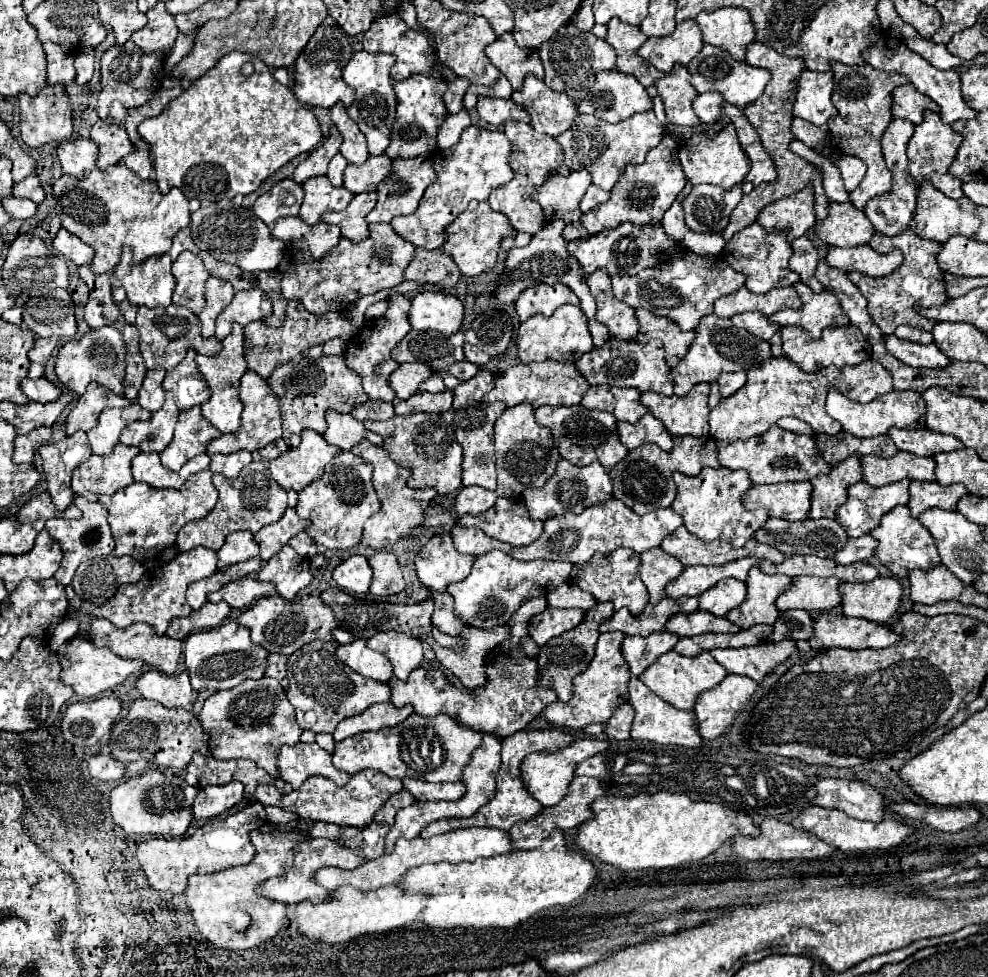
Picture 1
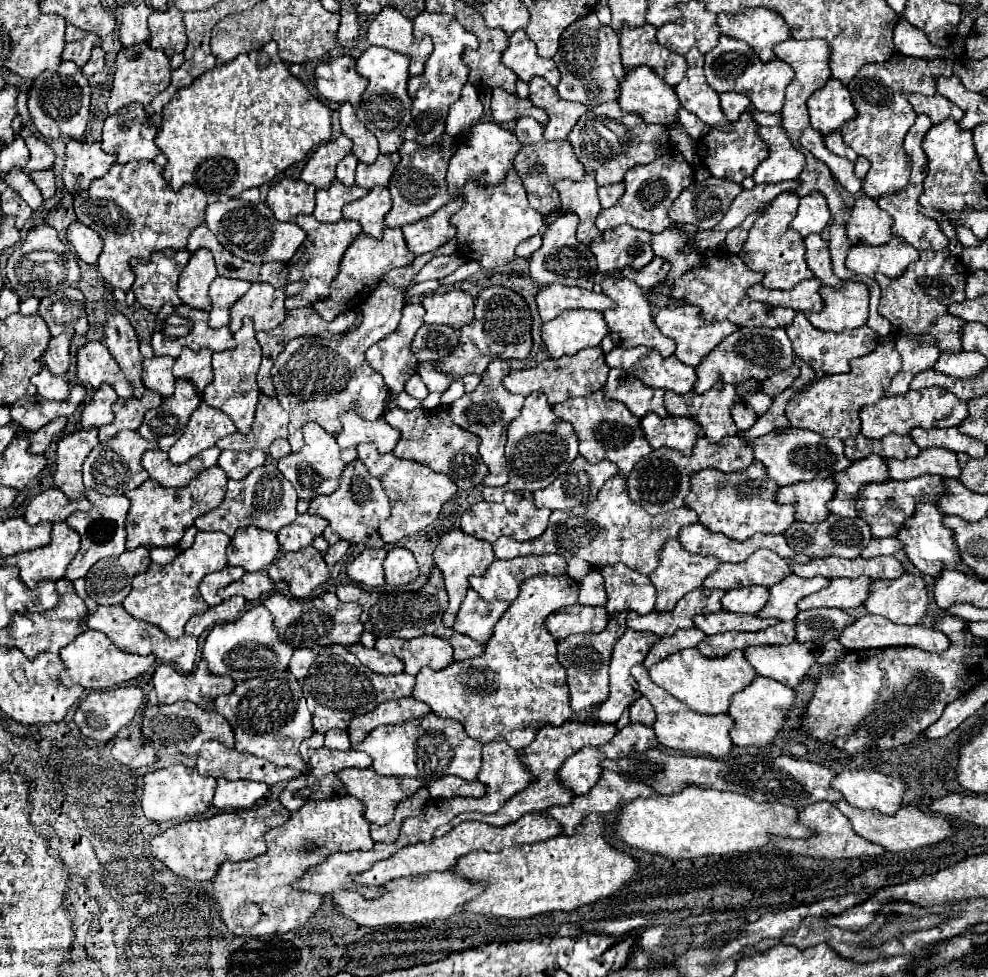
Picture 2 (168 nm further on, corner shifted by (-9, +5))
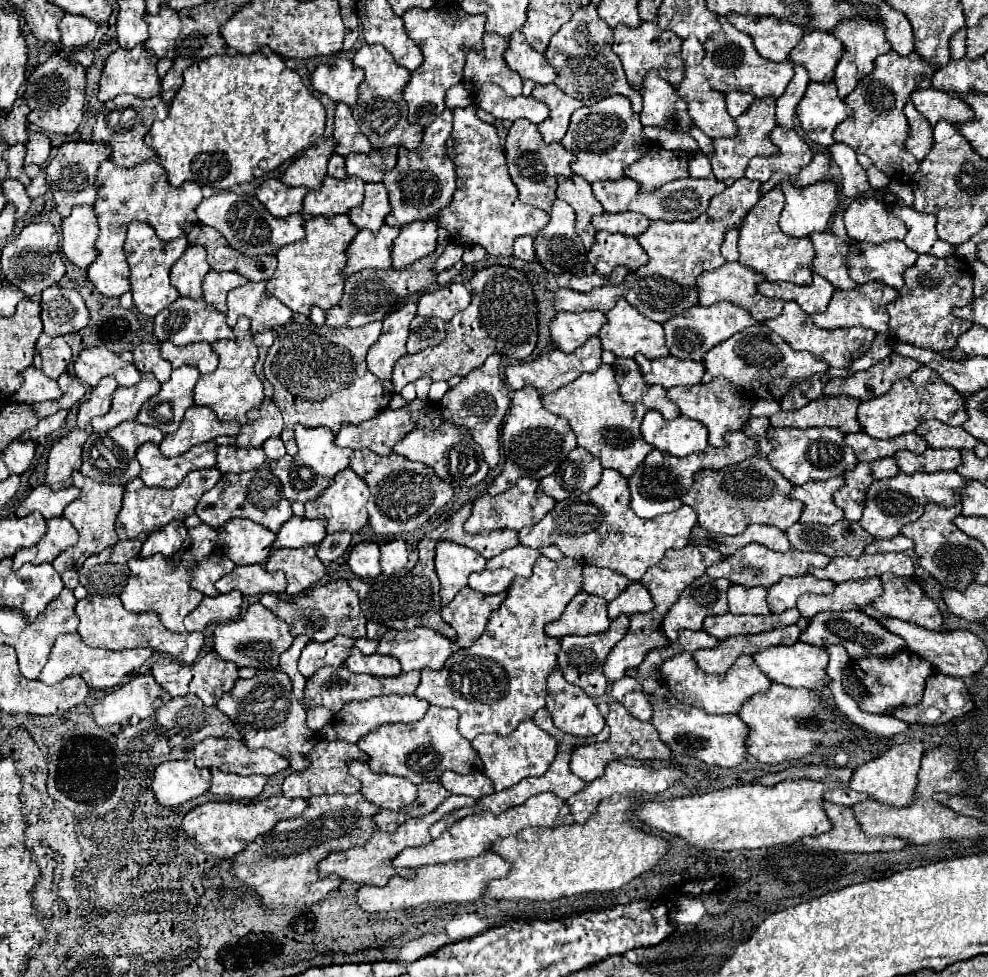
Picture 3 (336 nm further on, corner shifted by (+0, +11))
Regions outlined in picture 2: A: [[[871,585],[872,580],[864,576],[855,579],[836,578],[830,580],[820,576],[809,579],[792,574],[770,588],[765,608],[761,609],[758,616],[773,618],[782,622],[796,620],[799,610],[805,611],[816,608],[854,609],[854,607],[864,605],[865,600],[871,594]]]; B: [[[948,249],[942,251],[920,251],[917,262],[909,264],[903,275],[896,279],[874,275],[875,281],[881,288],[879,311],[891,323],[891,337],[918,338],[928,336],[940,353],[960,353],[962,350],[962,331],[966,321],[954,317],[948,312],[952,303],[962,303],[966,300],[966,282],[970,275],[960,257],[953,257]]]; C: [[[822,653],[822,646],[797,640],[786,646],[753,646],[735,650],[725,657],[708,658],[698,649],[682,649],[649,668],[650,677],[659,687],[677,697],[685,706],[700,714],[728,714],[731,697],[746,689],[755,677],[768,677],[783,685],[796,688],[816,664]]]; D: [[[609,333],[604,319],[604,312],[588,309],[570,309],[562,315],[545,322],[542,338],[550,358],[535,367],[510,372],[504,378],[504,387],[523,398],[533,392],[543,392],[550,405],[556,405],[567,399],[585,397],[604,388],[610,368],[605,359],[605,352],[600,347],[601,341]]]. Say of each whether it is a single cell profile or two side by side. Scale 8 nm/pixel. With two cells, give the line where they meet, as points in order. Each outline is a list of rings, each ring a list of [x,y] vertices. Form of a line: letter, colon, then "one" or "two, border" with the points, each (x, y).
A: two, border (831, 580), (824, 588), (805, 596), (796, 605), (800, 609)
B: one
C: two, border (744, 650), (746, 660), (758, 675)
D: two, border (599, 346), (582, 348), (574, 354), (563, 354), (558, 358), (550, 358)

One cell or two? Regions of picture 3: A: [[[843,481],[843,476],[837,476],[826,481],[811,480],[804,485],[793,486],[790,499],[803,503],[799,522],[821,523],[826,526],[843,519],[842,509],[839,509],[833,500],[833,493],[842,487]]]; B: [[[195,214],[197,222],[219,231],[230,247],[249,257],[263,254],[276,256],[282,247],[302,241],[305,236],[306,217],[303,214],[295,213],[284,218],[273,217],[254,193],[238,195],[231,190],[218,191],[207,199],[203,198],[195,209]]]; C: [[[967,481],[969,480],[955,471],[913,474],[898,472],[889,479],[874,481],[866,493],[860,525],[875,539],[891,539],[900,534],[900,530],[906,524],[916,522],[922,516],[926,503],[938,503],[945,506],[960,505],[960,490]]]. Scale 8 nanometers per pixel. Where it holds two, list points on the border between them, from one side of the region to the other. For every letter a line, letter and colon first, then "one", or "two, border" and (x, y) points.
A: one
B: one
C: one

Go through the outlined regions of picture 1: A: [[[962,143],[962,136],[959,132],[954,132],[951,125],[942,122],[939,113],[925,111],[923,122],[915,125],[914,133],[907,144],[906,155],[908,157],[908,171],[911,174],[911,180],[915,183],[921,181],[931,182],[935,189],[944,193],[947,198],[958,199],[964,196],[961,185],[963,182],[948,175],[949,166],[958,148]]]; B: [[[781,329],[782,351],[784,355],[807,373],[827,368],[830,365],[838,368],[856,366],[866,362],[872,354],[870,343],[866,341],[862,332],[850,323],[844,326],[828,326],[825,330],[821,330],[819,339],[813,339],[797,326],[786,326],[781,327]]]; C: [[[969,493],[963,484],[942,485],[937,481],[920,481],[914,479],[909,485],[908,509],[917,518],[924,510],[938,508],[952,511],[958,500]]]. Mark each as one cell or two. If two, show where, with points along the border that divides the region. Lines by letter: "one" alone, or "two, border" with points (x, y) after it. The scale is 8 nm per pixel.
A: one
B: one
C: one

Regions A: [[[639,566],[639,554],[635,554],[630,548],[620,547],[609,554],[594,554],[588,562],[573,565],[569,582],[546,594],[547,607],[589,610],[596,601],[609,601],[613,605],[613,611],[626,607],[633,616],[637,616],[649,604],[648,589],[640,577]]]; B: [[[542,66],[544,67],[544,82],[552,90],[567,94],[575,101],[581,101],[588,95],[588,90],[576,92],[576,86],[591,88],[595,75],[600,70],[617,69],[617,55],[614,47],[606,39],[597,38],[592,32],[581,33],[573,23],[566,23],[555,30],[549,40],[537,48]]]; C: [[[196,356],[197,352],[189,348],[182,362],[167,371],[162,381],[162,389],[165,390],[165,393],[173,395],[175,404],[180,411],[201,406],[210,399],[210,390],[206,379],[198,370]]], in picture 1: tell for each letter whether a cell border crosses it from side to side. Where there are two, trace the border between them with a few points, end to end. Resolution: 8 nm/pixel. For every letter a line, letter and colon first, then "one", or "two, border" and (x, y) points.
A: two, border (570, 581), (588, 591), (596, 600)
B: one
C: one

